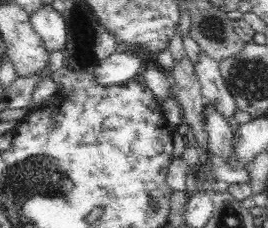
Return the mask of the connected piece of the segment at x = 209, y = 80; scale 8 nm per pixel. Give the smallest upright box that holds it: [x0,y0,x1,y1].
[195,55,240,138]

